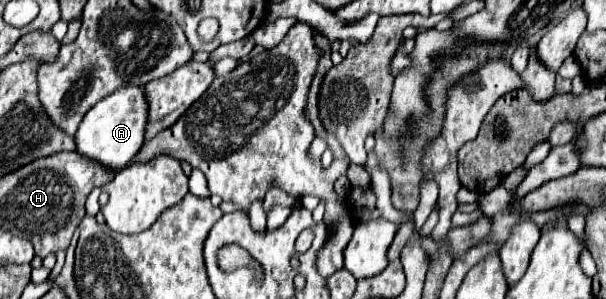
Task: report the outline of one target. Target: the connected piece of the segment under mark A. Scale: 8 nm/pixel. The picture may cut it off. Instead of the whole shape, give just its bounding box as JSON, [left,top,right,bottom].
[75,88,147,170]

